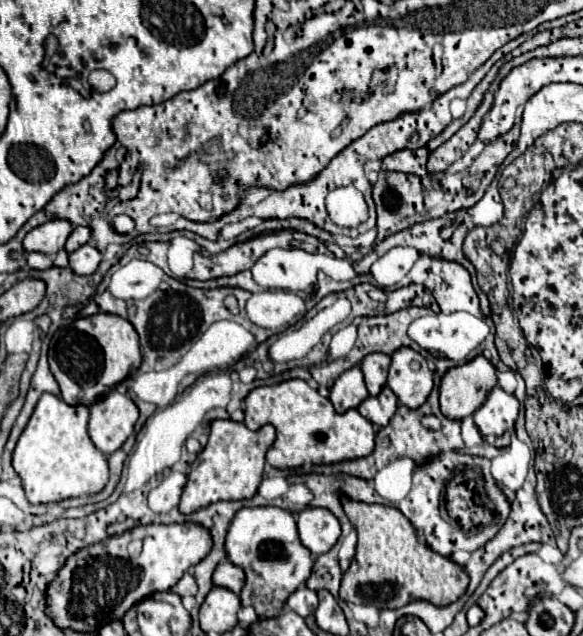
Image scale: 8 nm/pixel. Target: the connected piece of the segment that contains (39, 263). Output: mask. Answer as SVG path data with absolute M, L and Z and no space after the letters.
M38 251L28 253L26 261L32 269L48 269L52 265L52 257L50 255L38 255Z

